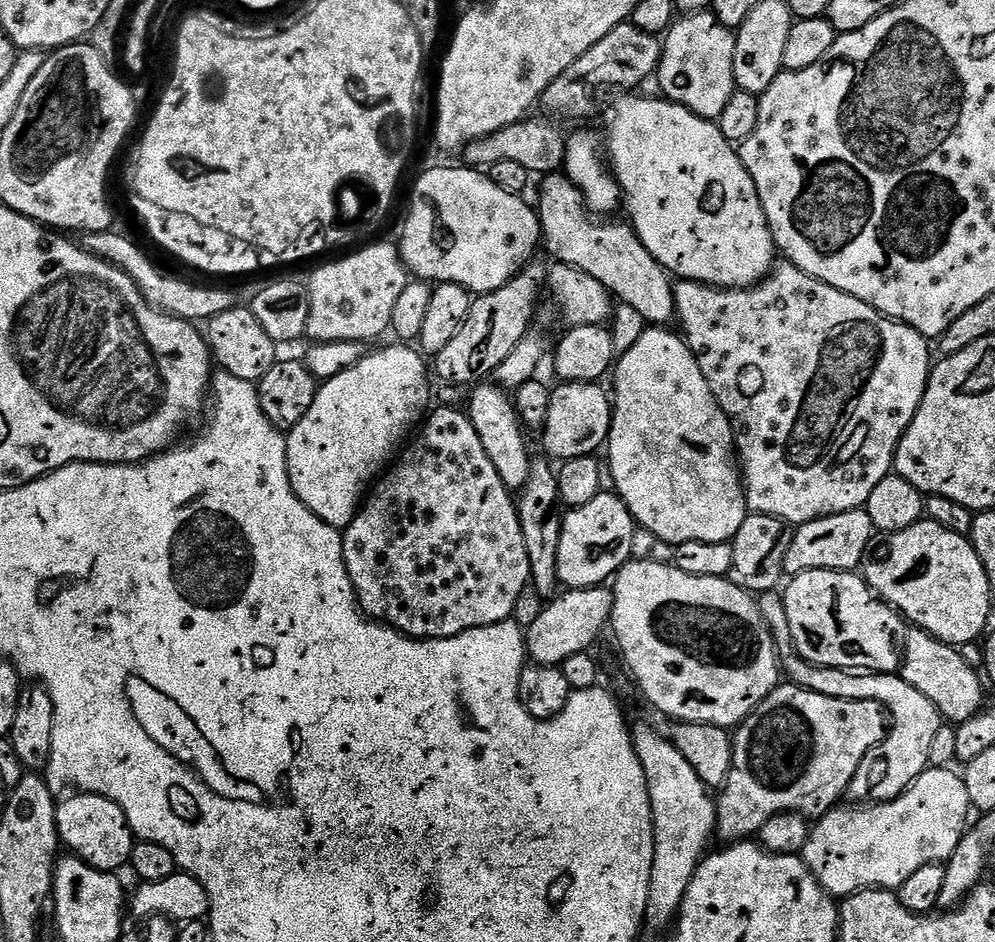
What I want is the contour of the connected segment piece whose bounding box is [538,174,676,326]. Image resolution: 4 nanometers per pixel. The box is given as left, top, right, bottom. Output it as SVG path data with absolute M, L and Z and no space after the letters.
M548 174L540 188L540 230L542 244L553 261L574 266L590 278L598 278L620 304L629 304L652 326L668 326L676 320L674 284L654 254L642 246L635 228L624 224L592 224L584 196L564 174Z

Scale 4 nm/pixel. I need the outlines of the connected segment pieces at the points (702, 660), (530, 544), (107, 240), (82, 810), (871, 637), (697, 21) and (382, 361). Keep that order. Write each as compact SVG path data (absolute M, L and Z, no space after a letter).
M639 558L629 560L616 573L614 577L615 584L616 588L611 589L612 619L610 628L616 631L616 640L620 643L621 650L624 651L624 660L628 663L628 668L632 671L637 686L644 691L645 698L662 715L673 716L671 719L676 722L713 724L719 728L732 730L735 729L737 724L743 722L775 688L780 687L782 683L782 661L779 652L776 651L776 640L768 629L768 623L764 620L757 597L753 593L734 586L731 580L722 576L718 578L694 578L694 574L686 574L675 568L671 563L659 564L656 560L639 560Z
M533 459L530 478L518 493L518 511L522 526L522 542L526 542L526 554L530 558L531 587L536 589L538 595L552 598L558 592L558 545L562 543L564 516L556 477L557 469L547 459L544 460Z
M117 230L107 232L90 232L83 237L83 247L96 256L109 260L115 268L120 268L138 286L138 290L146 298L148 304L153 304L161 312L176 316L180 320L207 322L218 314L234 307L232 296L224 288L203 288L200 284L191 284L188 280L179 280L176 276L163 276L152 264L144 261L144 252L128 236L123 236Z
M82 791L65 795L56 805L56 825L61 845L71 855L87 862L91 868L116 874L121 871L119 868L123 864L125 867L132 859L132 827L130 822L126 822L123 810L110 802L110 798Z
M810 570L787 581L782 595L796 655L822 668L896 674L904 663L909 625L856 572Z
M711 10L681 15L673 20L662 40L660 67L655 79L673 104L686 106L694 114L716 122L730 98L738 90L734 78L734 46L736 32L722 26Z
M400 342L393 345L393 348L372 350L345 372L323 381L317 387L314 406L306 410L306 418L302 418L302 422L298 422L298 426L287 433L288 473L292 488L297 498L332 528L343 530L351 524L362 507L370 485L389 467L388 459L392 455L395 457L401 445L409 439L408 431L412 427L415 429L429 411L430 368L424 365L425 357L415 347Z

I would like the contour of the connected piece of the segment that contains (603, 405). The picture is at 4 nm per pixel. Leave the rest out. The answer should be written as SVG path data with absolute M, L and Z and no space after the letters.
M557 383L552 388L550 398L550 414L546 414L546 422L542 439L547 455L553 461L563 462L570 458L596 456L607 445L608 435L612 429L613 401L600 389L599 383L565 384Z

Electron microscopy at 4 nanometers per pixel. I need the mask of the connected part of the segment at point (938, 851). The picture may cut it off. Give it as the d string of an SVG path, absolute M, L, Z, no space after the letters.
M928 767L916 779L912 787L906 789L896 800L871 806L837 806L826 815L819 817L811 825L808 841L802 853L802 859L808 869L816 875L816 881L833 897L851 896L864 888L887 888L899 890L902 882L927 864L947 862L958 850L958 842L964 837L969 827L968 812L970 805L964 777L959 771L952 772L951 767Z

